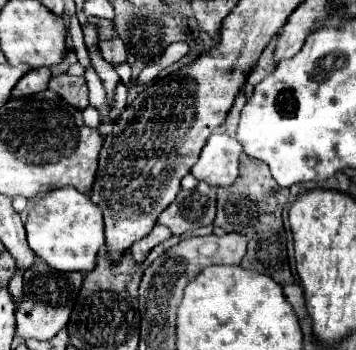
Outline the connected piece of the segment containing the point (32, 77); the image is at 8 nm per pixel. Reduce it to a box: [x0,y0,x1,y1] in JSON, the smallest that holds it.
[16,67,52,95]

